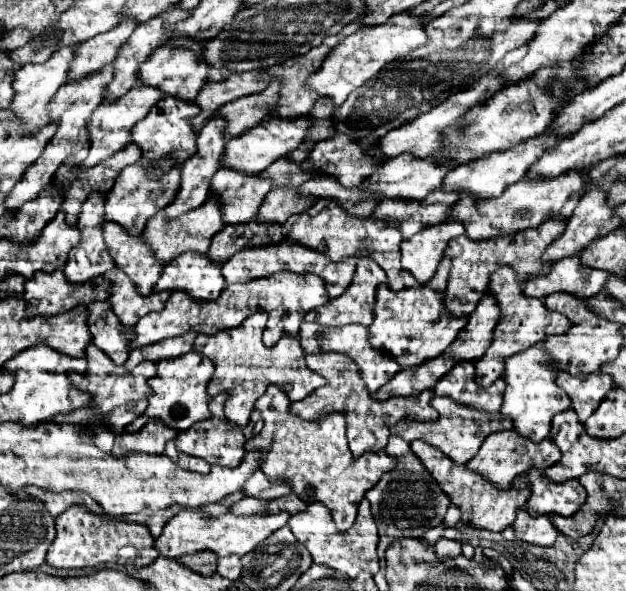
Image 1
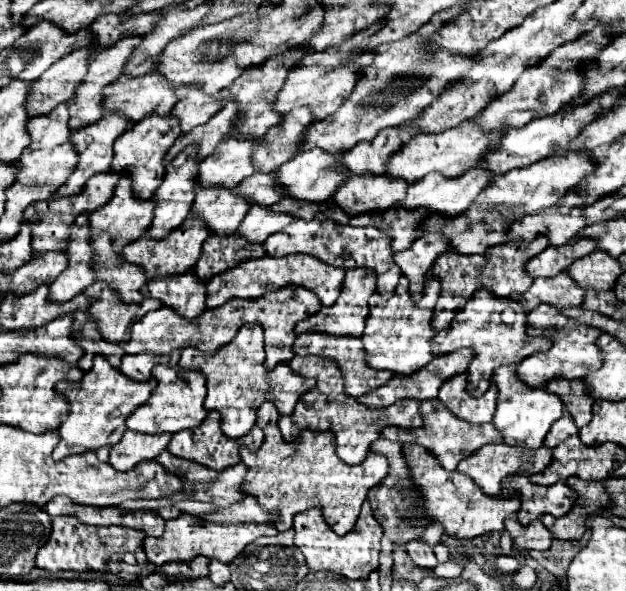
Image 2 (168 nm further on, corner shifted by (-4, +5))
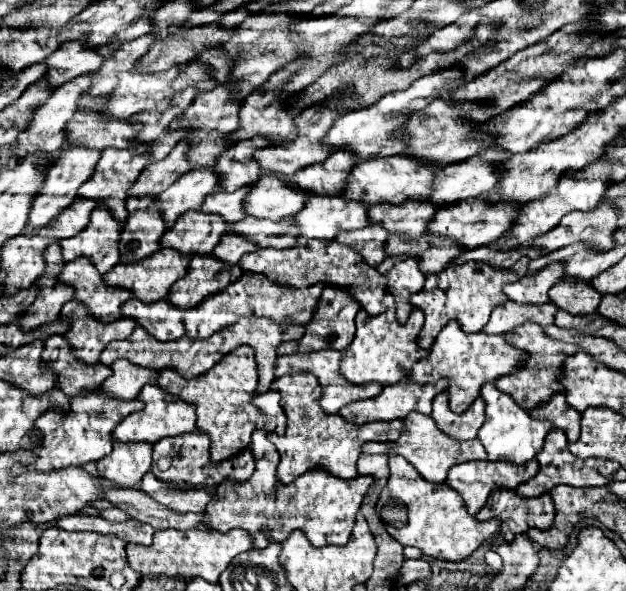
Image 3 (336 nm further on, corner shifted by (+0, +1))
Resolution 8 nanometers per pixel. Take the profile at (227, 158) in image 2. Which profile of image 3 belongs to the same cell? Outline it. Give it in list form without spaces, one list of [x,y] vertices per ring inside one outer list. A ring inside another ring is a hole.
[[[213,167],[191,169],[183,173],[169,189],[157,197],[157,207],[167,221],[167,229],[181,213],[199,209],[199,205],[203,205],[203,197],[207,197],[207,193],[213,193],[217,185],[219,175]]]

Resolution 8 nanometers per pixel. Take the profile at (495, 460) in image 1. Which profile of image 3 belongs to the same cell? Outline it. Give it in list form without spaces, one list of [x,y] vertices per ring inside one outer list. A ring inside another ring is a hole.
[[[537,459],[527,461],[527,465],[507,465],[507,461],[467,461],[463,465],[453,465],[449,469],[449,475],[447,475],[445,483],[461,493],[461,497],[465,499],[467,511],[471,515],[475,515],[475,513],[479,513],[479,509],[485,505],[487,497],[495,489],[517,489],[517,485],[535,477],[537,471],[539,471],[539,461]]]

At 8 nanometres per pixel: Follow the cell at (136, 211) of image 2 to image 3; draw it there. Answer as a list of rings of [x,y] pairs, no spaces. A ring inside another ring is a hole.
[[[99,205],[97,211],[93,211],[91,215],[89,225],[81,233],[59,241],[63,247],[63,259],[73,261],[85,255],[95,263],[99,273],[105,275],[113,265],[121,261],[119,253],[121,233],[123,221],[115,219],[105,205]]]

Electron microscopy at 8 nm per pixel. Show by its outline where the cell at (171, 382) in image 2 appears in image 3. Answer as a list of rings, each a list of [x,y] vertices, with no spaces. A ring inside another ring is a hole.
[[[145,385],[139,393],[139,399],[145,403],[141,411],[131,413],[125,417],[113,431],[115,441],[147,441],[147,443],[157,443],[163,437],[173,437],[173,435],[183,435],[189,431],[195,431],[197,417],[195,417],[195,405],[187,405],[187,401],[175,401],[169,393],[163,393],[159,385]]]

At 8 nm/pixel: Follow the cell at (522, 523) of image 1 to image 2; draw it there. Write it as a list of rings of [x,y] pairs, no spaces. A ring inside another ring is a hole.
[[[509,517],[505,521],[505,529],[509,531],[513,539],[513,549],[517,551],[545,551],[551,547],[551,533],[547,533],[545,525],[541,521],[533,521],[527,527],[521,527],[515,517]]]

